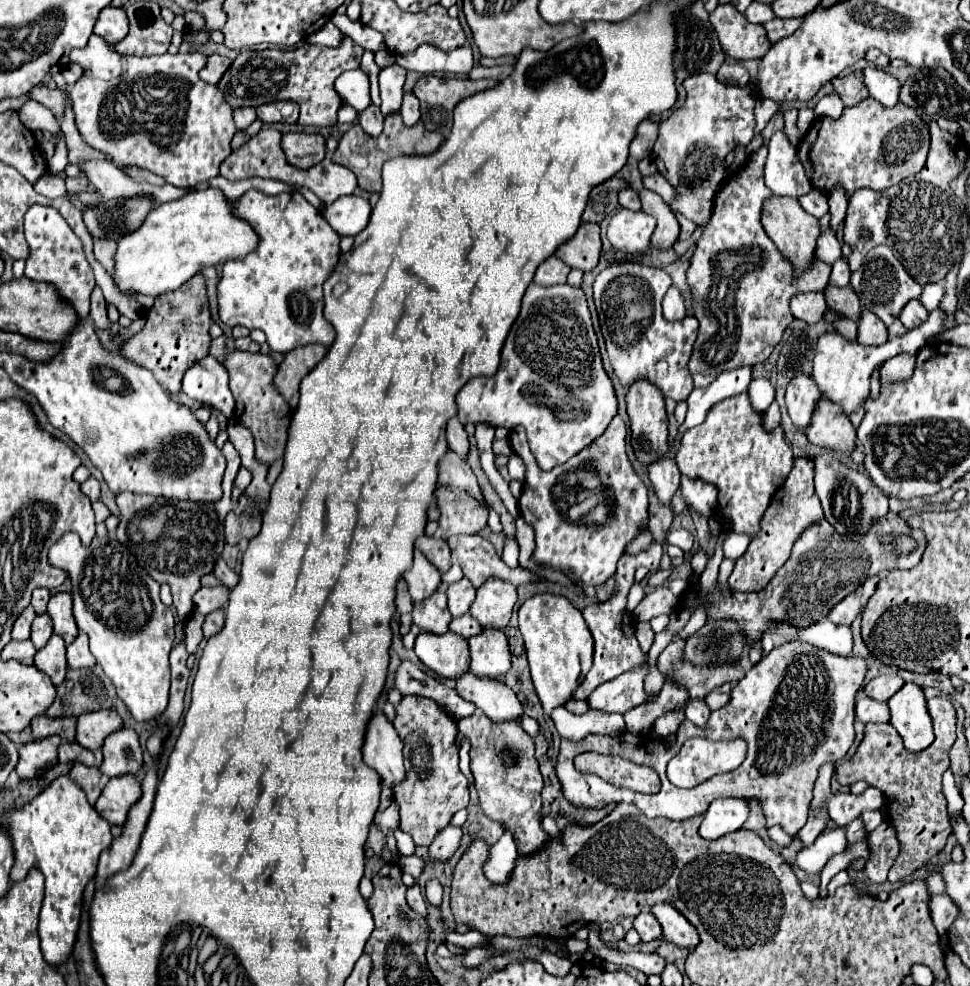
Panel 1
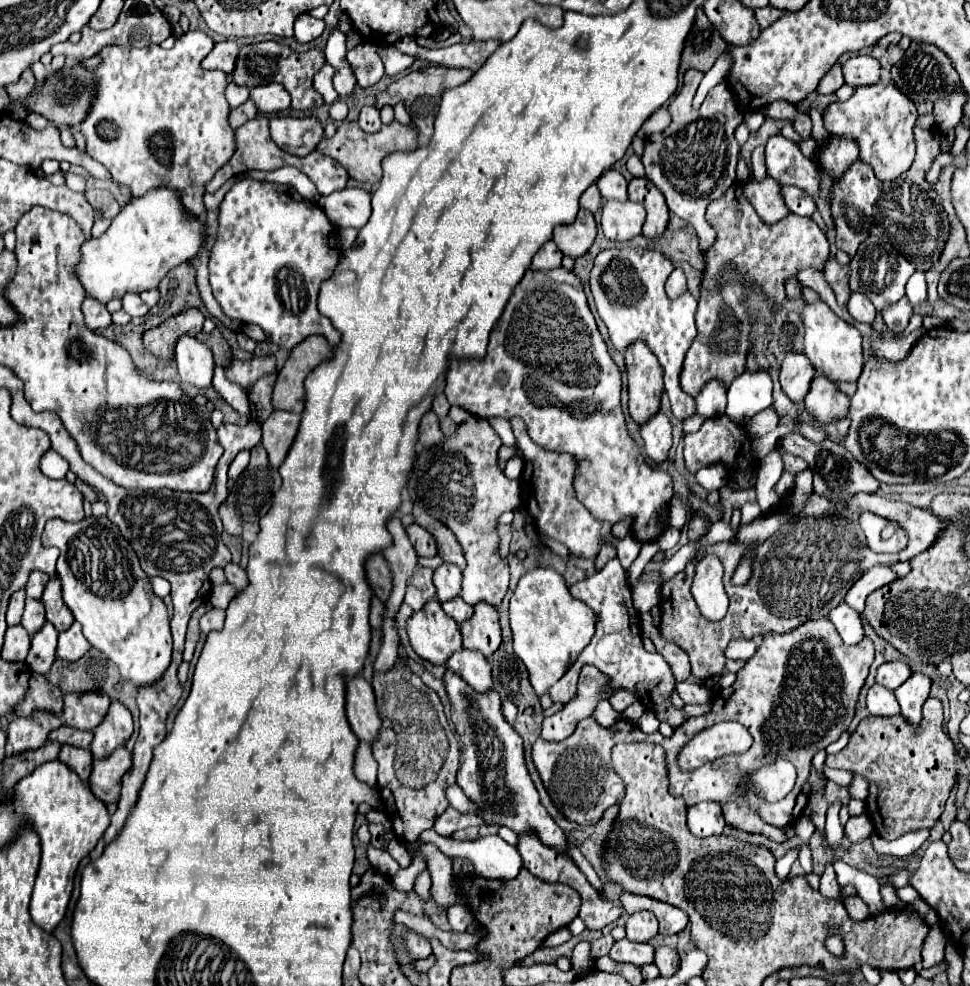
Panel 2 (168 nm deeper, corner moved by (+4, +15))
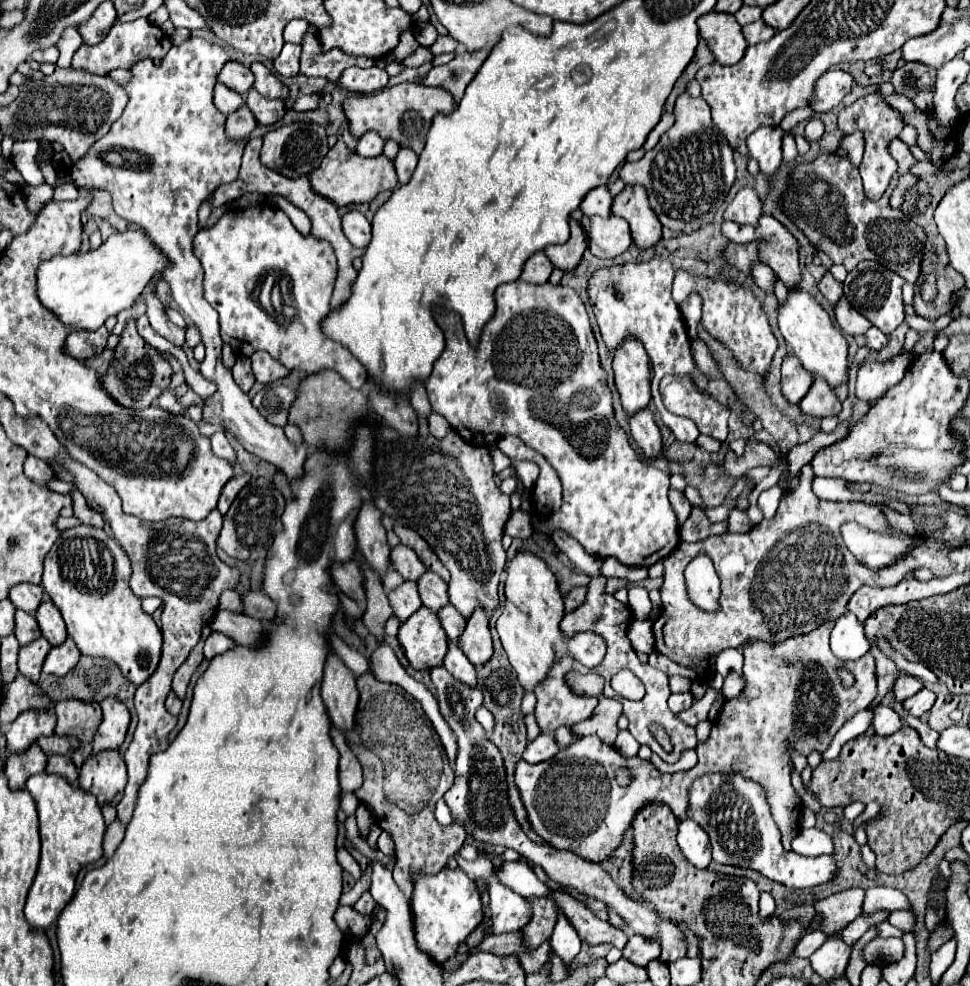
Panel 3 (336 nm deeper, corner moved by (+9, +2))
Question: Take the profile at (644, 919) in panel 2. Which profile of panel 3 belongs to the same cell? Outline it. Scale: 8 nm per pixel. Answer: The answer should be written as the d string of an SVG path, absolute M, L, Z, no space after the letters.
M632 935L626 949L624 949L624 957L640 967L646 967L650 961L660 957L660 945L654 939L646 939L642 935Z

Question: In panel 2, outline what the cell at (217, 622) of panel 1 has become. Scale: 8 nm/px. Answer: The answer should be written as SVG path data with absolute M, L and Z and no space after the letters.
M211 608L201 618L201 632L203 634L209 634L211 630L221 630L223 628L223 622L225 622L225 610Z

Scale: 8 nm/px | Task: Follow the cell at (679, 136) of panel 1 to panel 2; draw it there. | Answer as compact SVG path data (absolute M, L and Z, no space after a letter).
M699 70L685 72L683 90L669 104L669 114L673 120L663 132L651 134L651 140L645 144L641 162L645 164L647 178L663 192L669 210L695 228L699 236L699 250L703 252L715 240L715 232L705 220L705 208L735 182L739 144L733 132L743 122L743 110L739 108L735 94L725 82L717 84L707 94L701 108L695 108L693 96L701 78L703 72Z

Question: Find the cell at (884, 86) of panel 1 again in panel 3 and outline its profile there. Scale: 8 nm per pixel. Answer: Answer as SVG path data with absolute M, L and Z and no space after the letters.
M840 69L826 71L814 85L814 93L810 99L810 107L814 113L826 113L832 111L846 93L850 93L854 85L854 79L850 73Z

